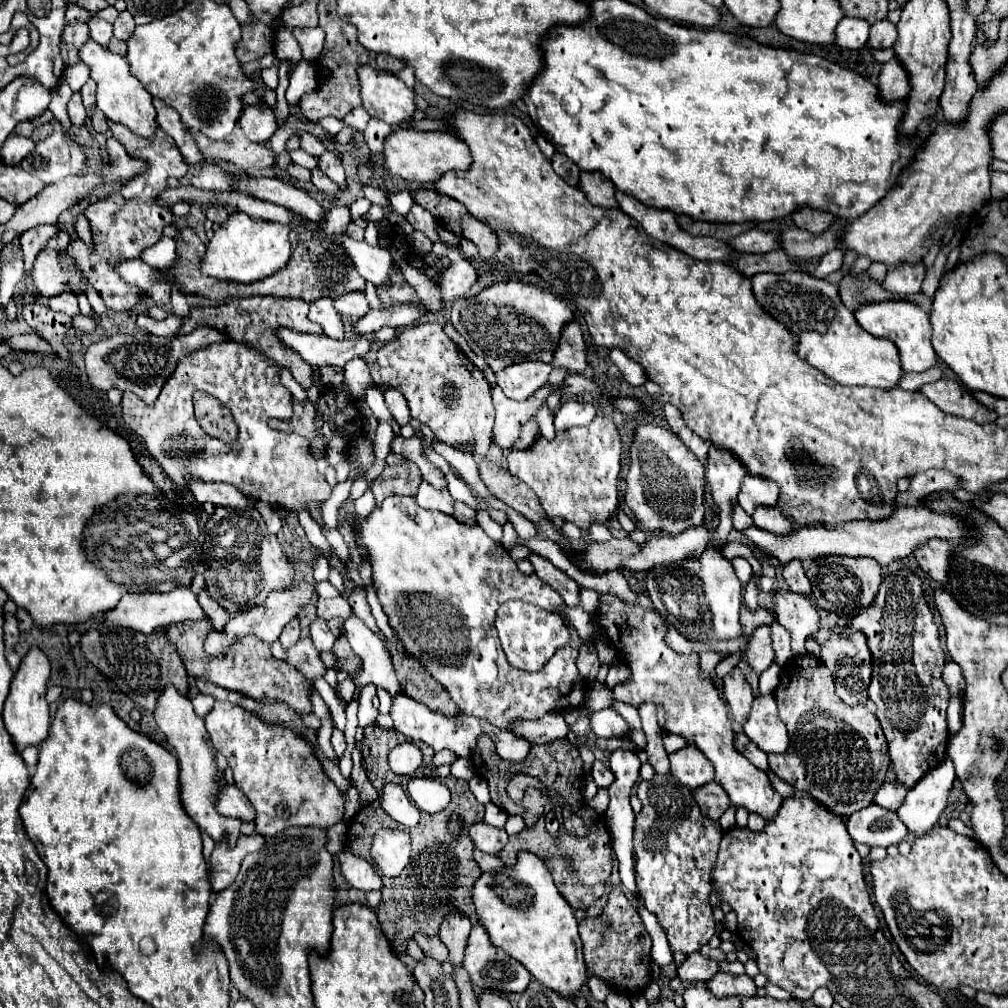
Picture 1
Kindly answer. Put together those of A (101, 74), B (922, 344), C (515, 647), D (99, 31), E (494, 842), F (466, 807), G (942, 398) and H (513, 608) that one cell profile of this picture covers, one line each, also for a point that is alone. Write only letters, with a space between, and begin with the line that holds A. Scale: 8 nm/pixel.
A
B
C H
D
E
F
G

